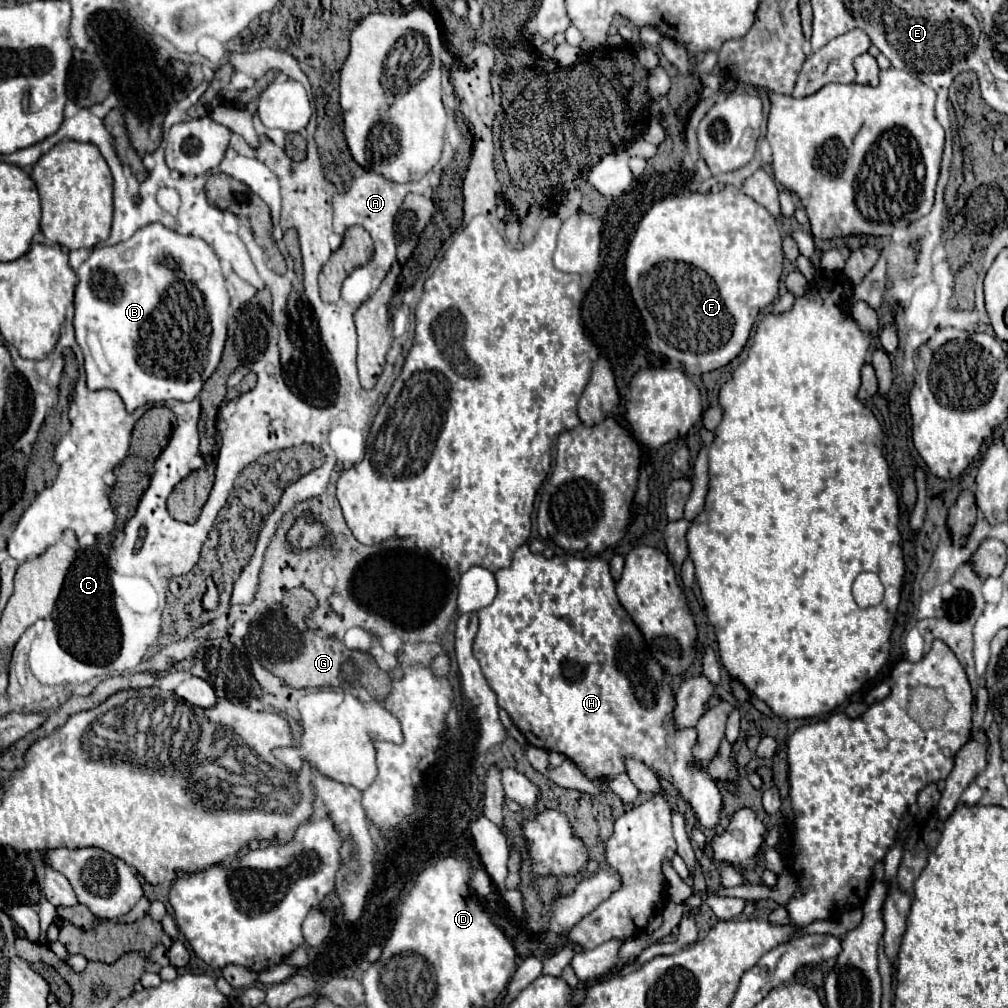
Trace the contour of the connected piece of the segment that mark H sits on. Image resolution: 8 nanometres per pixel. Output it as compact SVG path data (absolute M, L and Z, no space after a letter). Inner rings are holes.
M521 545L515 551L511 567L495 573L495 583L497 595L493 603L477 611L479 631L473 639L473 655L491 689L497 693L499 707L509 713L529 745L565 755L585 777L601 785L625 771L625 759L643 761L655 775L667 779L677 789L679 797L693 809L701 827L715 829L723 797L717 783L693 759L697 731L675 727L675 693L671 679L649 653L631 615L621 607L609 563L599 557L579 559L569 553L545 559L543 555L531 553L527 545ZM621 665L627 665L627 673ZM631 681L641 681L641 703L635 697Z

